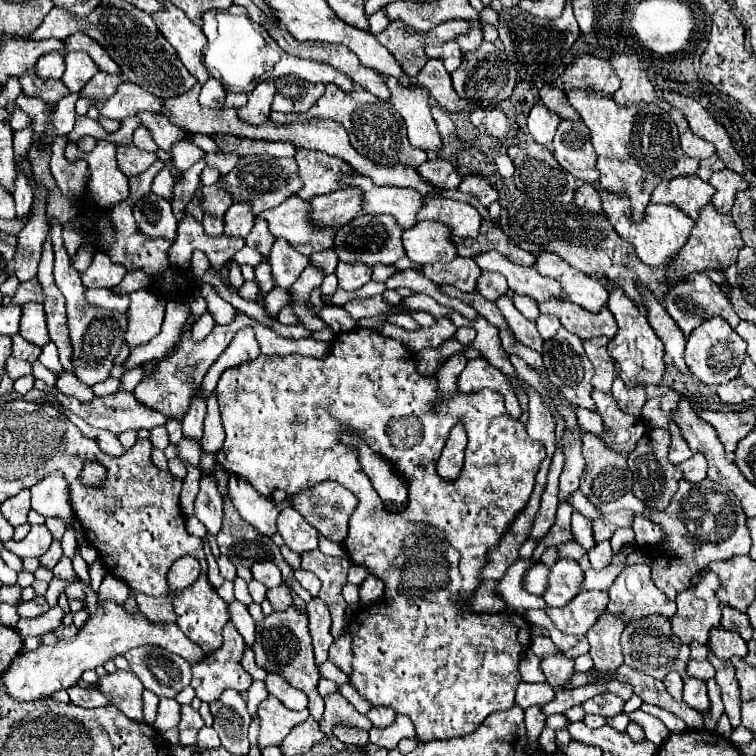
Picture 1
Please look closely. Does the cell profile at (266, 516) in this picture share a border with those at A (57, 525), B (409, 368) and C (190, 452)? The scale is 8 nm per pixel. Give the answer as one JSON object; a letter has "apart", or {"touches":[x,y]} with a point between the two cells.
{"A":"apart","B":{"touches":[251,485]},"C":"apart"}

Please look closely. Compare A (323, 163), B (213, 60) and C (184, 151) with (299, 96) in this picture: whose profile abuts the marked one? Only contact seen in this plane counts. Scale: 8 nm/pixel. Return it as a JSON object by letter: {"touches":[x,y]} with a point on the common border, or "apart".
{"A":"apart","B":{"touches":[301,78]},"C":"apart"}

